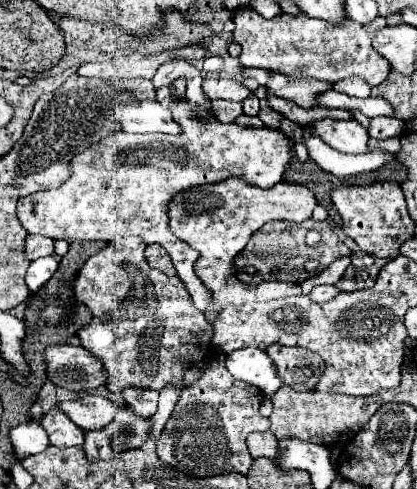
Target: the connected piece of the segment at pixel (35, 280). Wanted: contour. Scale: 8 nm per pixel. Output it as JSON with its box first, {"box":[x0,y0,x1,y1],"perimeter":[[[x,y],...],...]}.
{"box":[25,255,59,291],"perimeter":[[[53,255],[33,261],[33,263],[29,265],[29,269],[27,269],[27,279],[25,279],[25,281],[27,281],[27,287],[29,287],[31,291],[41,289],[41,287],[51,279],[51,275],[57,271],[57,261],[59,261],[59,259],[55,259]]]}

